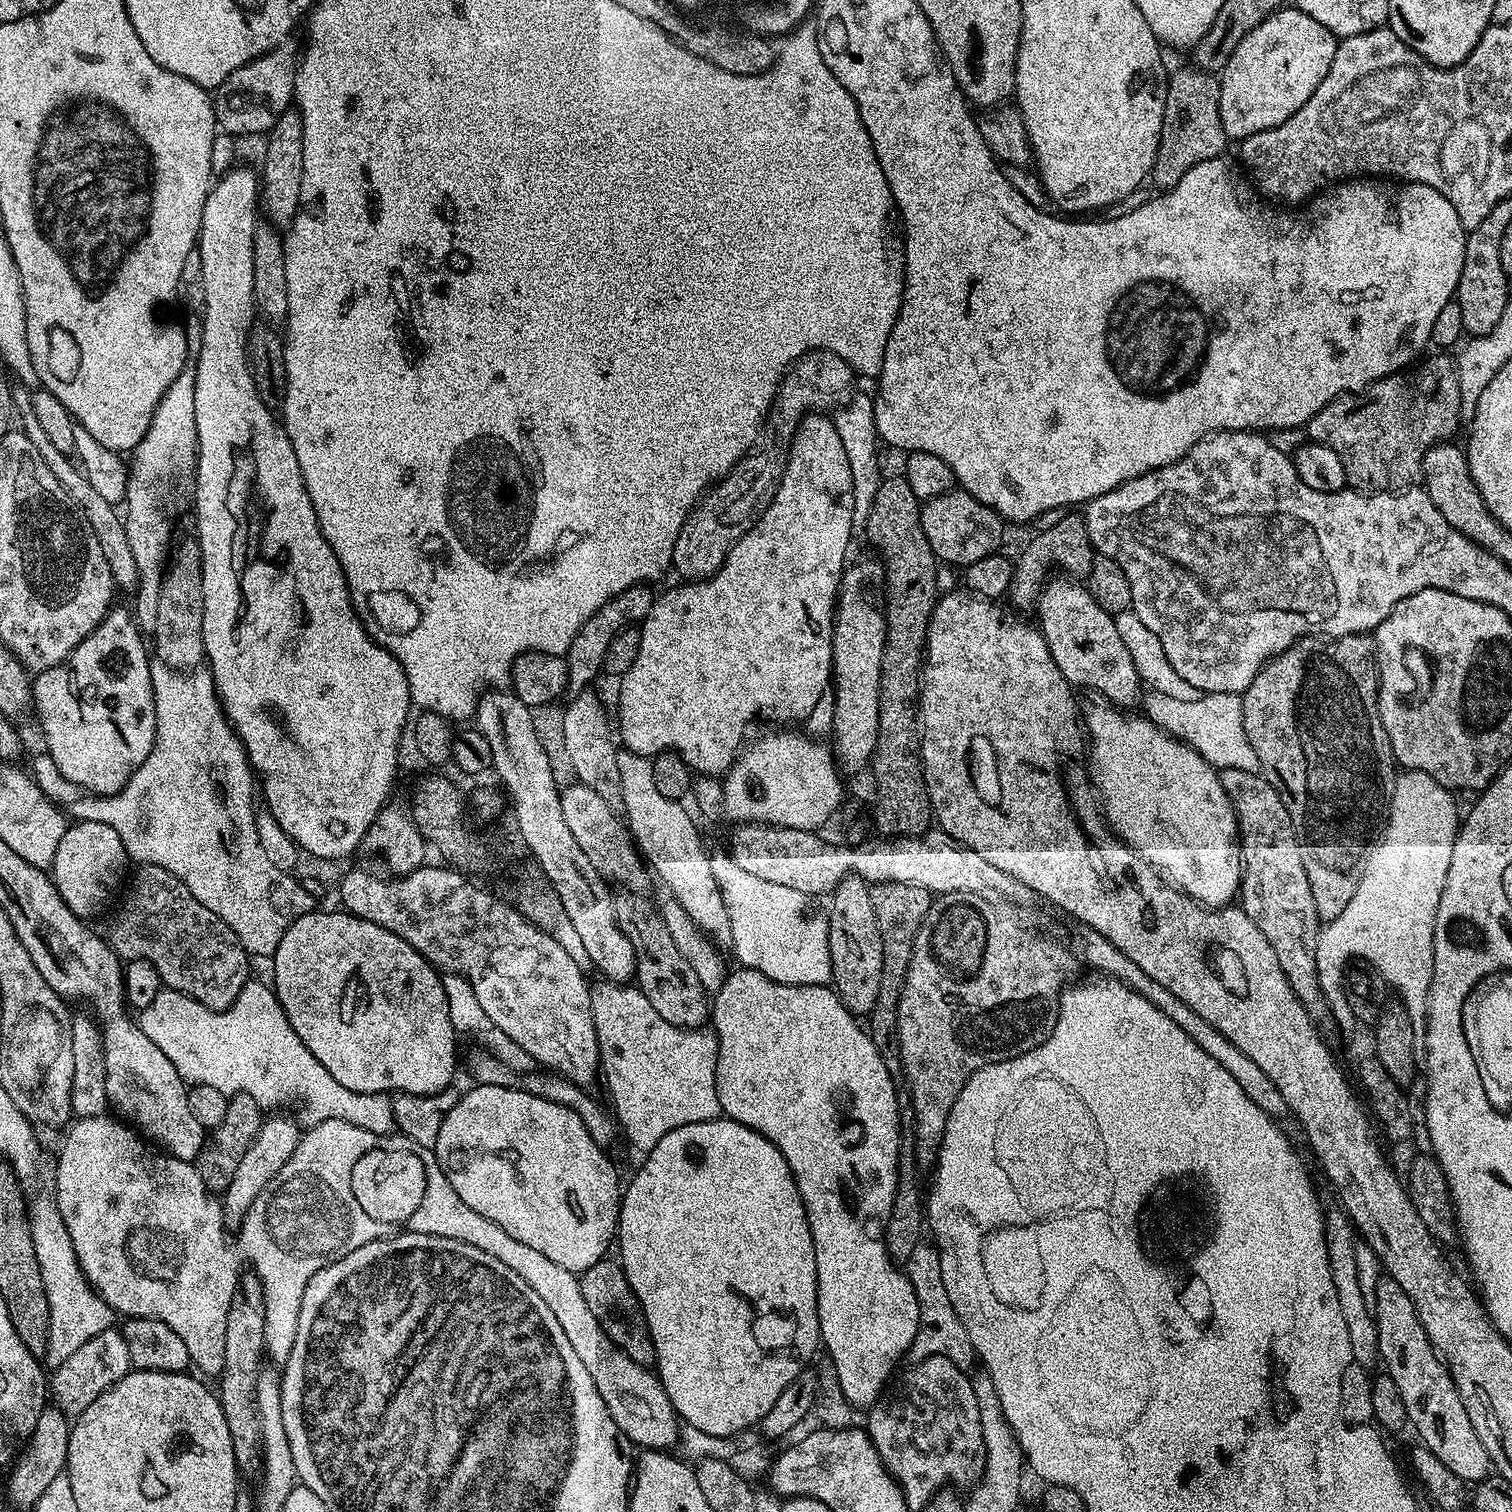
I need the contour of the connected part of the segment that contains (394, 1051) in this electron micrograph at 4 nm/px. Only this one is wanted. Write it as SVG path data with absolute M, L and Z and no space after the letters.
M313 910L299 916L290 926L290 930L286 930L286 934L282 934L282 942L278 942L278 950L270 957L273 980L271 983L274 985L278 1002L294 1033L298 1034L298 1038L302 1040L306 1049L310 1050L311 1054L314 1054L314 1057L318 1058L322 1066L330 1072L331 1077L336 1082L340 1082L342 1086L346 1086L347 1090L357 1091L360 1094L408 1093L426 1096L436 1095L449 1087L453 1083L451 1081L452 1075L456 1072L458 1033L451 1024L450 1009L447 1005L446 991L443 990L441 973L433 968L432 963L425 956L418 954L418 950L414 950L414 946L410 946L405 940L398 938L398 934L390 934L390 930L369 920L353 916L347 910L339 910L340 912L320 911Z

